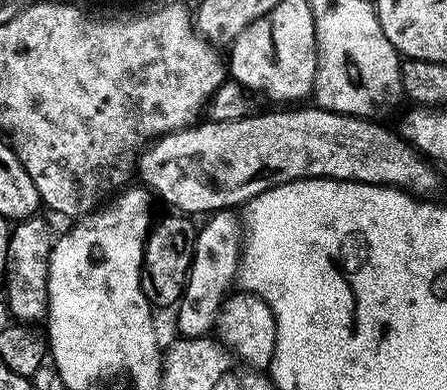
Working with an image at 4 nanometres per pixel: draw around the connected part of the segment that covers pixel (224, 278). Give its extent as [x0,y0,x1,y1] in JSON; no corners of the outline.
[175,211,246,337]

